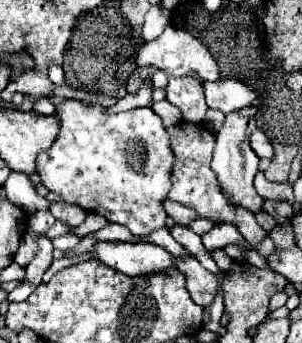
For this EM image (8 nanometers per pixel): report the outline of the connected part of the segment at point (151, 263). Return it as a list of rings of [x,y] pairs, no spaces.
[[[97,241],[91,251],[91,259],[117,269],[125,275],[147,275],[157,271],[175,269],[175,261],[159,245],[151,243],[109,243]]]

